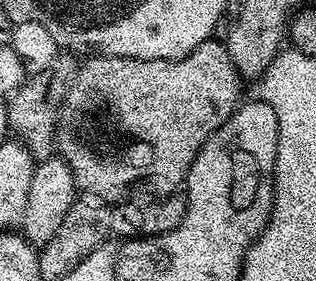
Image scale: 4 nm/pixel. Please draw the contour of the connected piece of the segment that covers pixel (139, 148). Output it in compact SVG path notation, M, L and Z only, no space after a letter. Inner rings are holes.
M219 39L206 41L201 43L201 47L189 51L189 55L185 55L179 61L146 61L145 59L133 59L132 57L109 57L106 55L91 55L88 57L91 58L80 69L78 66L74 70L73 76L62 94L61 108L57 114L55 127L54 152L62 157L69 167L69 171L73 173L76 190L80 194L92 193L97 195L102 201L108 203L118 203L128 200L129 195L134 194L131 192L142 181L147 181L149 188L156 189L156 194L178 194L184 188L187 172L191 170L193 159L197 159L197 151L201 151L201 147L207 142L209 135L213 135L213 131L220 129L234 115L241 104L241 98L239 98L241 78L233 59L229 55L226 44Z

